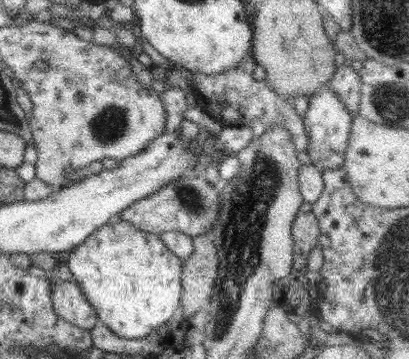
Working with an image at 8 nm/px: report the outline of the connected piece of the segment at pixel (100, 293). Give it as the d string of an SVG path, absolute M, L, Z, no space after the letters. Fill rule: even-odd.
M112 219L108 224L103 225L100 229L97 229L84 240L84 243L76 246L71 250L70 257L68 257L67 266L69 267L72 273L72 281L78 282L79 287L83 290L85 297L88 299L88 302L94 307L96 314L100 320L101 324L106 325L114 334L125 337L125 339L143 339L151 331L160 328L162 325L168 323L173 318L175 318L182 311L181 296L183 293L183 275L182 275L182 265L184 260L180 256L174 254L174 252L166 248L166 244L162 242L158 234L149 234L136 228L126 220Z

